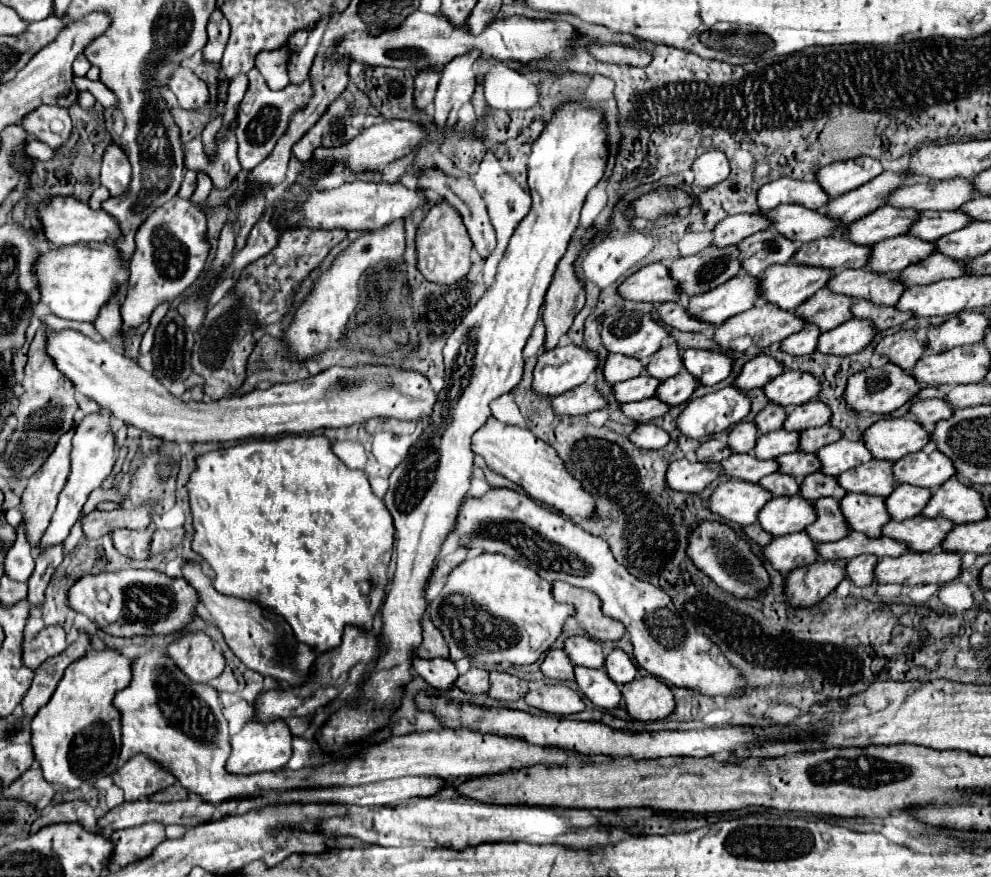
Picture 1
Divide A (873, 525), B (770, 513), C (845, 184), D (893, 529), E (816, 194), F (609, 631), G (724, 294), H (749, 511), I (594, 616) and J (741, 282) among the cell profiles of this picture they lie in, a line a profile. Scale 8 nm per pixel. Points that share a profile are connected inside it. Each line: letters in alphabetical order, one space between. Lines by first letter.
A
B
C
D
E
F I
G J
H

